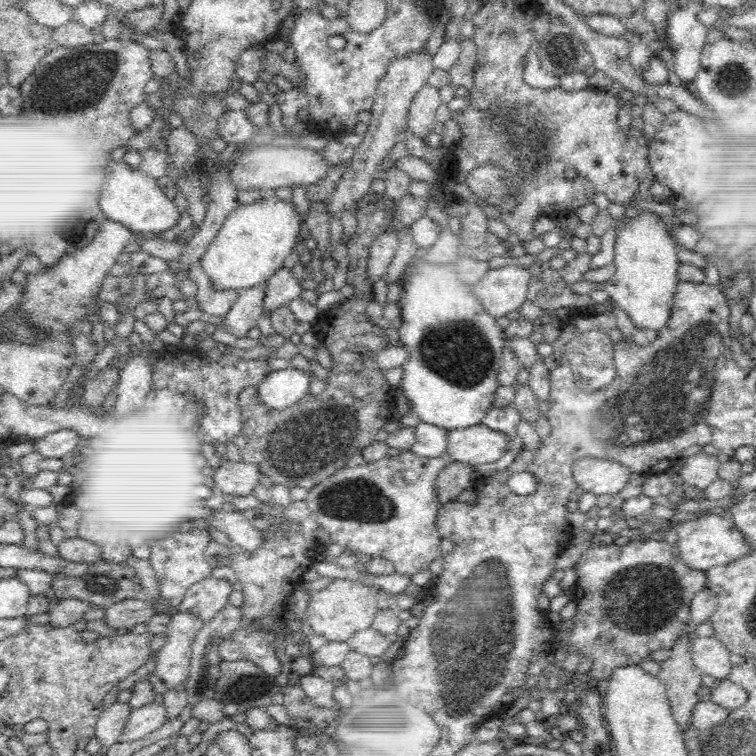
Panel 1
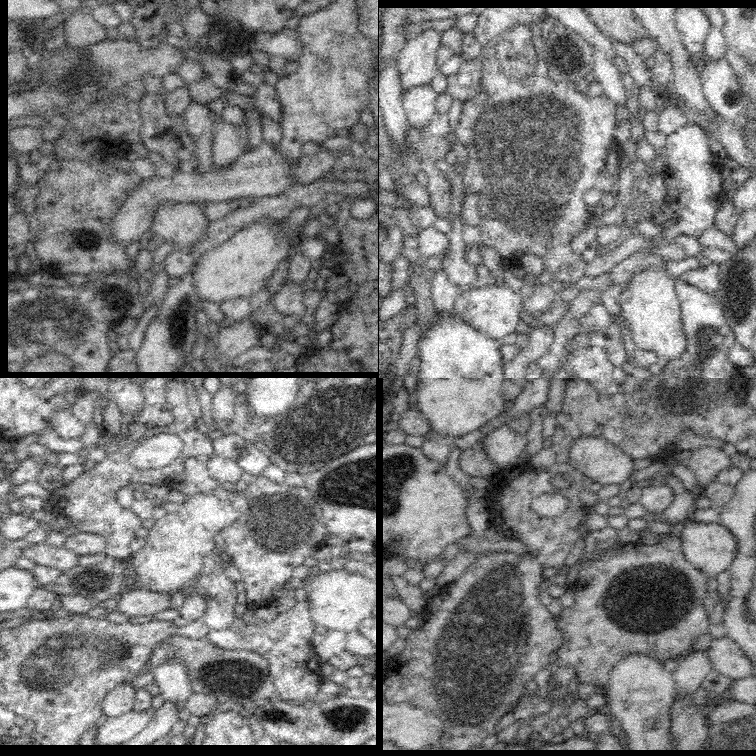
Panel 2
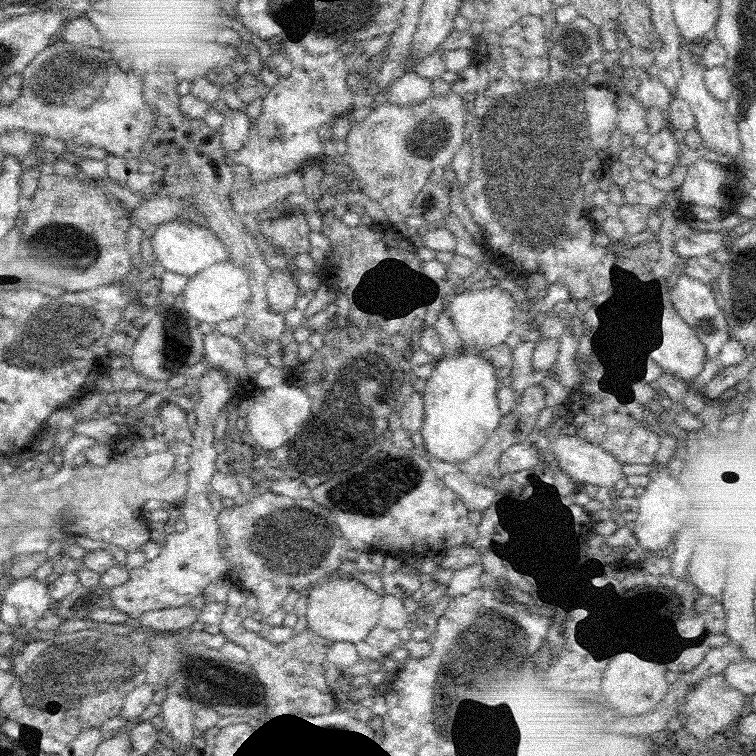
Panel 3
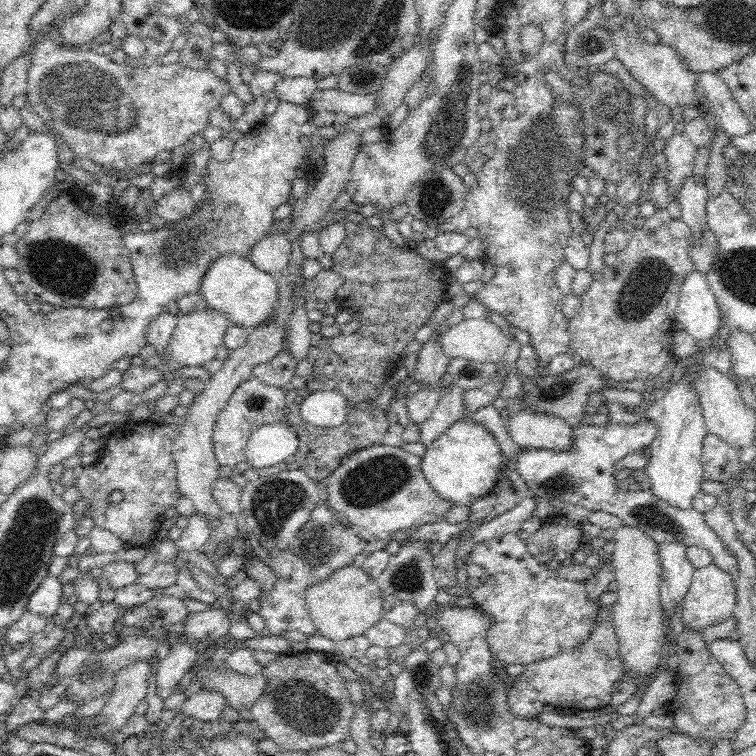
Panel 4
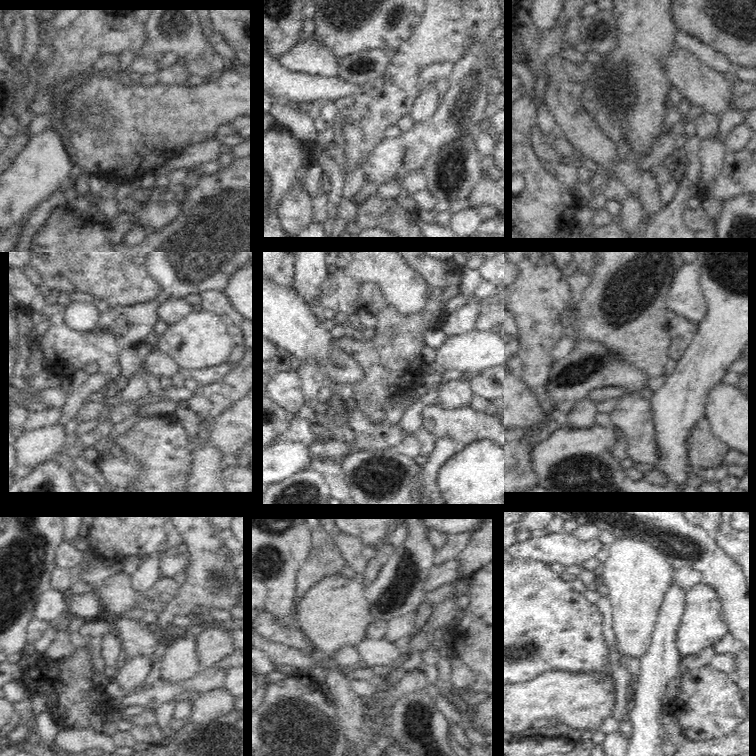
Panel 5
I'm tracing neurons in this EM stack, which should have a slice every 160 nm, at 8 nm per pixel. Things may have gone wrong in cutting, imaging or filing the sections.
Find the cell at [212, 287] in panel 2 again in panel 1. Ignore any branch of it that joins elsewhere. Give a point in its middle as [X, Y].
[254, 245]

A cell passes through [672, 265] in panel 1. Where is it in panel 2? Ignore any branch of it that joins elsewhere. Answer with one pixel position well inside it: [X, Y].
[652, 306]

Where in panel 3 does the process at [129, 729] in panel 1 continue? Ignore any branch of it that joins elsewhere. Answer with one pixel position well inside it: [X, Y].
[111, 752]

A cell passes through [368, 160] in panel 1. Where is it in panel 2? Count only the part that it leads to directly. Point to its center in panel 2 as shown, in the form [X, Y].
[418, 62]

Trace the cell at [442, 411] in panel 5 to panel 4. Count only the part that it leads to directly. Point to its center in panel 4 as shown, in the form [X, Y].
[496, 425]

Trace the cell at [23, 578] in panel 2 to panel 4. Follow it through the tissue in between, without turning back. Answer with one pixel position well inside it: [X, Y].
[48, 598]

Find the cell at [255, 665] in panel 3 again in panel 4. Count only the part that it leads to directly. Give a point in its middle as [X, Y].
[306, 707]

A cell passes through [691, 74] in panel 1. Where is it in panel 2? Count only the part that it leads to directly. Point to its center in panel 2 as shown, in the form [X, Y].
[694, 25]

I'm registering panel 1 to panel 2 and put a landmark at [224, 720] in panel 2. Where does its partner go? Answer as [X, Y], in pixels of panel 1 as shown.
[227, 732]

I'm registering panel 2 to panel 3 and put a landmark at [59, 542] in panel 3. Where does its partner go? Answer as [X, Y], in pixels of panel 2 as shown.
[56, 530]

